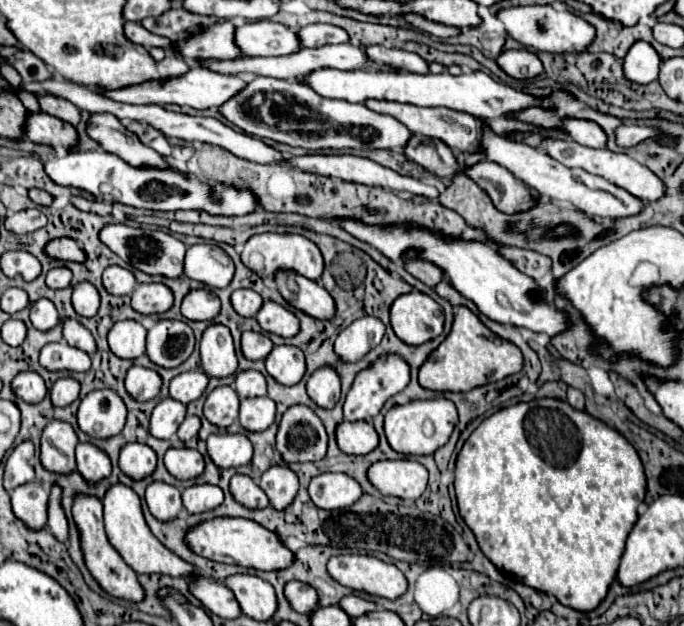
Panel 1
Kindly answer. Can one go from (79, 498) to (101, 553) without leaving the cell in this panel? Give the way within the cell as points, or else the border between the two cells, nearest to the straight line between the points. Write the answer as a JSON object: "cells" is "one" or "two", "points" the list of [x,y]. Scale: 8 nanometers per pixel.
{"cells":"one","points":[[92,540],[103,552]]}

